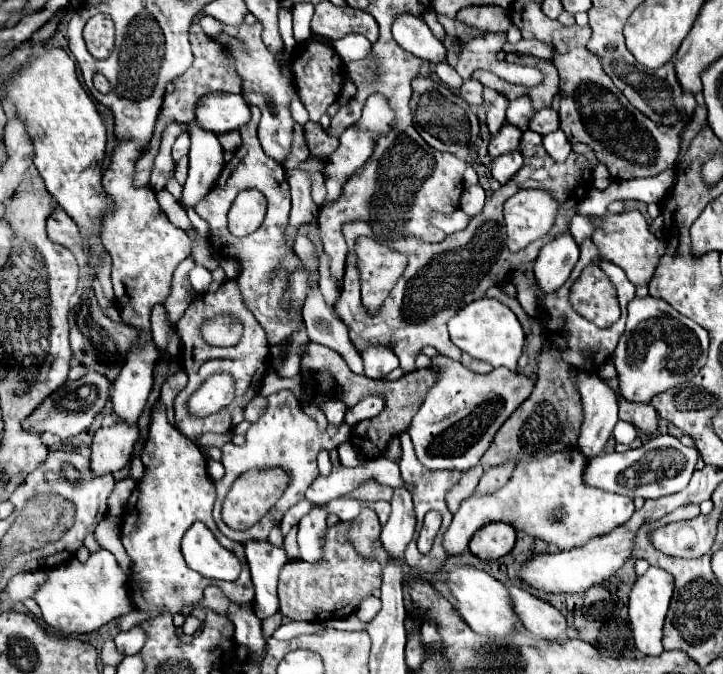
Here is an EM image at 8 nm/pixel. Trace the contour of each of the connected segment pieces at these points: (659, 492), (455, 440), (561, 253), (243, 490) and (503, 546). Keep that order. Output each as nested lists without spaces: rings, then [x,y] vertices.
[[[665,433],[665,435],[645,437],[643,445],[639,449],[625,451],[625,453],[597,455],[597,457],[589,459],[585,465],[583,479],[589,487],[613,491],[619,495],[627,495],[631,499],[635,499],[635,497],[659,499],[663,495],[681,491],[689,483],[697,459],[699,459],[697,449],[689,449],[677,437]]]
[[[441,355],[431,361],[431,367],[439,373],[439,381],[427,393],[407,433],[417,459],[425,463],[427,469],[467,471],[479,463],[503,421],[531,395],[535,381],[519,371],[509,371],[505,367],[479,375],[465,369],[459,361]]]
[[[569,233],[547,243],[533,263],[533,275],[543,295],[557,291],[573,271],[579,259],[579,247]]]
[[[254,469],[244,473],[233,483],[233,487],[231,487],[231,491],[229,491],[229,495],[223,503],[223,521],[231,529],[249,529],[249,527],[253,527],[275,505],[279,495],[285,491],[287,483],[289,483],[289,477],[281,469],[279,471],[275,471],[275,469],[271,469],[271,471]]]
[[[489,523],[471,537],[469,551],[483,561],[493,561],[505,557],[513,549],[513,545],[515,545],[513,527],[509,527],[507,523]]]

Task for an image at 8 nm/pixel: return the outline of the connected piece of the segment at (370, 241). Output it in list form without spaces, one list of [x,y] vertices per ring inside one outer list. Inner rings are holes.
[[[361,237],[355,245],[357,267],[361,271],[361,301],[369,315],[377,315],[393,283],[405,271],[405,255],[375,241],[373,237]]]

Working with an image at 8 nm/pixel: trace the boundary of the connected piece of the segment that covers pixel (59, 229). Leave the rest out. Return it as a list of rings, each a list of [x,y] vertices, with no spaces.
[[[59,205],[53,209],[53,213],[47,219],[47,235],[51,241],[55,241],[63,247],[69,247],[69,249],[81,247],[81,233],[79,233],[77,225]]]

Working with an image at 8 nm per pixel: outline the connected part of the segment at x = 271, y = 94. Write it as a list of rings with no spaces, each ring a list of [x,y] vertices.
[[[243,23],[239,27],[237,41],[245,45],[245,51],[231,47],[231,57],[235,63],[235,69],[239,77],[243,79],[243,95],[251,105],[257,105],[261,111],[261,121],[259,121],[259,141],[263,145],[263,151],[275,159],[277,163],[285,163],[287,155],[291,153],[291,141],[293,141],[293,117],[289,111],[289,103],[293,99],[293,83],[281,75],[281,69],[277,67],[273,55],[267,51],[267,47],[261,41],[261,23],[247,25]]]

